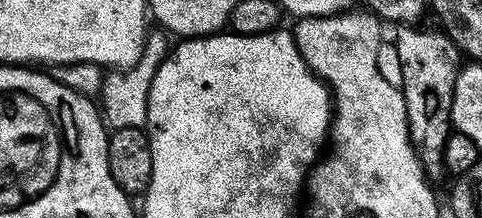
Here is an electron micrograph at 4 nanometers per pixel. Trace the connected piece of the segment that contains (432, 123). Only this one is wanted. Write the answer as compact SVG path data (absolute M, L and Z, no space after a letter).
M399 26L397 28L398 36L393 36L392 42L396 53L400 53L400 69L404 72L404 81L400 90L406 102L406 120L410 130L410 139L414 142L414 149L418 153L418 160L421 161L422 168L425 169L427 176L434 180L444 175L446 161L444 145L446 138L452 133L450 110L452 109L453 86L456 85L459 68L464 63L464 56L454 43L453 38L445 30L433 31L430 27L422 26Z

